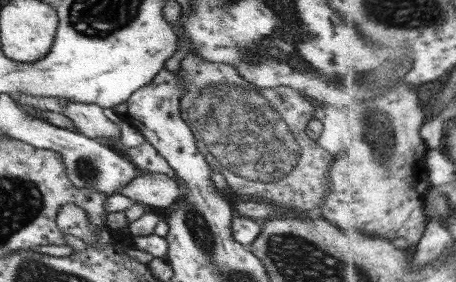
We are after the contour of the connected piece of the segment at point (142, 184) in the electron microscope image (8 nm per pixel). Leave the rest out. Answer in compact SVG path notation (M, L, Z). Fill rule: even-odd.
M150 172L138 175L116 194L136 200L137 203L144 204L147 209L152 206L168 208L172 204L178 204L182 199L181 187L178 180L168 175Z

